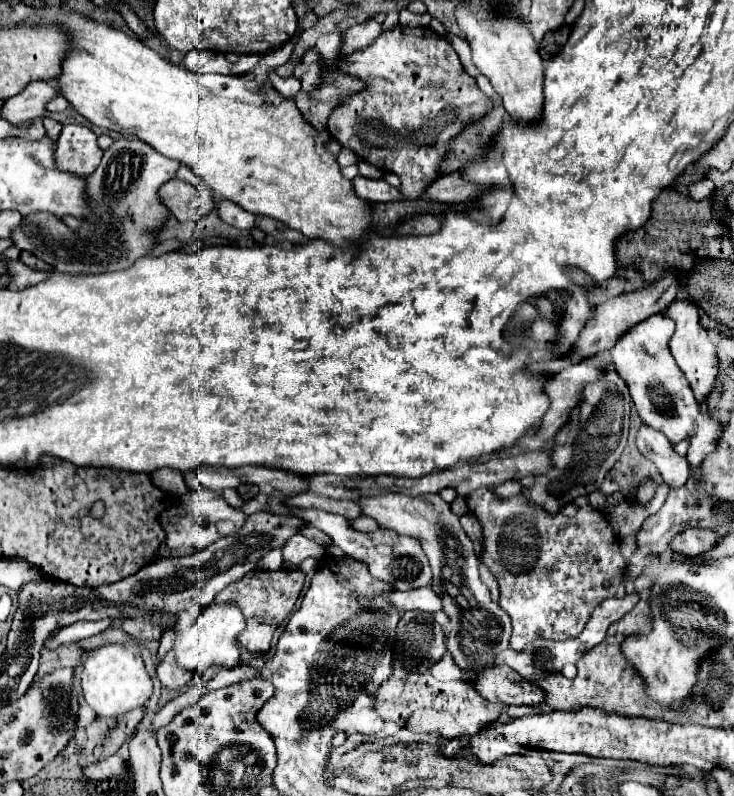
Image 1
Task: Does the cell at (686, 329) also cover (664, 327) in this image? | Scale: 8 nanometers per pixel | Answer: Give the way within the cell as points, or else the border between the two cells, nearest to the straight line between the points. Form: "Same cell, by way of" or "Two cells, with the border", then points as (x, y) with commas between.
Two cells, with the border (664, 313), (675, 321), (676, 328), (670, 341), (670, 349), (677, 361), (677, 366), (679, 366), (684, 377), (688, 380), (688, 384)

